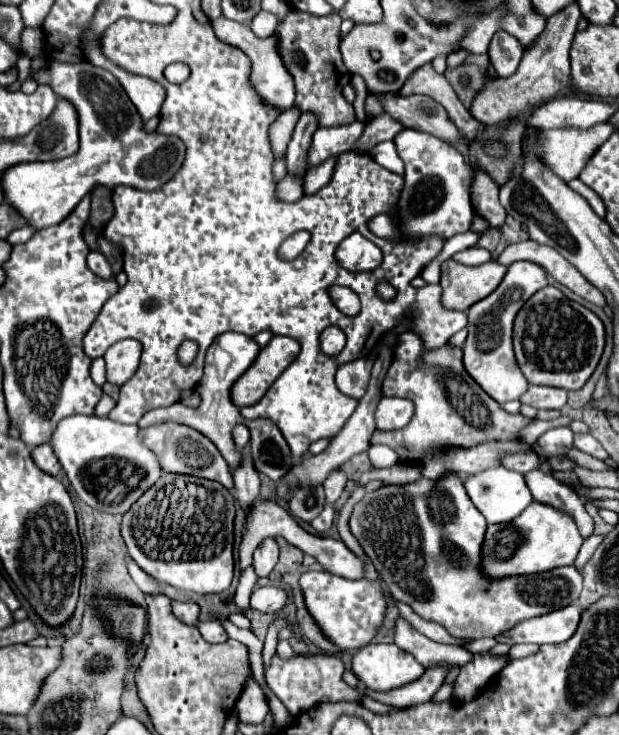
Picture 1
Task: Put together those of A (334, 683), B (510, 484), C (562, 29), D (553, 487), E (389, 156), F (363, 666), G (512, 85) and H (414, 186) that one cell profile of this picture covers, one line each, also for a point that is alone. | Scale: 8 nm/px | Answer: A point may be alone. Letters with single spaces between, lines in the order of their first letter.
A
B
C G
D
E
F
H

